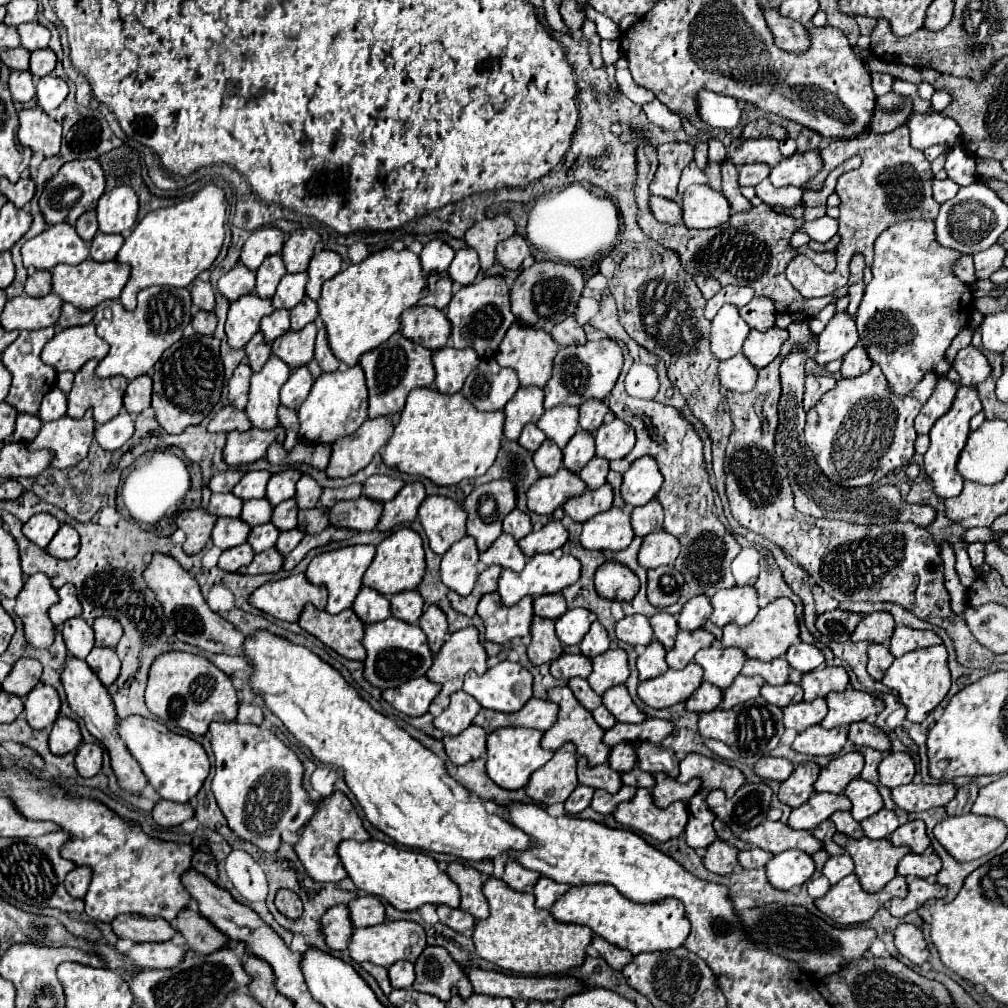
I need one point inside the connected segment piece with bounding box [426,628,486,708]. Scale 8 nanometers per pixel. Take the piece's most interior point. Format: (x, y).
(462, 651)

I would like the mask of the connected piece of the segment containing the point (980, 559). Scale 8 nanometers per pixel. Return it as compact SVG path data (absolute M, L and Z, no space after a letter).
M976 542L972 546L966 548L968 556L970 556L970 562L974 568L978 568L980 564L984 564L984 542Z

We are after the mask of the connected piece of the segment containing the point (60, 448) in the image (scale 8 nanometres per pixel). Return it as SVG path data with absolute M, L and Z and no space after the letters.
M88 410L82 420L64 416L54 422L44 422L34 442L28 444L28 450L50 450L54 454L50 466L64 470L76 466L76 462L86 458L92 438L94 420L92 410Z

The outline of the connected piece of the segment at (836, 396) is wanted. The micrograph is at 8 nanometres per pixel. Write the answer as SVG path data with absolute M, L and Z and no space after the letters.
M874 364L868 374L840 380L824 394L824 398L806 414L804 438L830 482L854 488L872 486L888 472L910 464L914 456L912 442L916 440L914 418L934 392L936 382L936 374L926 374L910 394L890 394L880 366Z

